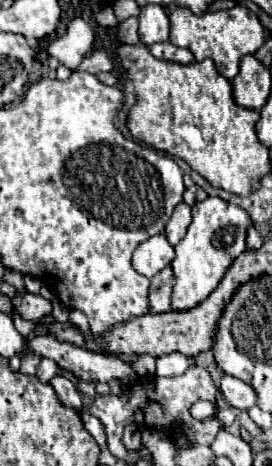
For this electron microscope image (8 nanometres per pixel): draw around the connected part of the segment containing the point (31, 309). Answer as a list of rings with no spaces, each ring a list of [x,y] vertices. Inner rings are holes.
[[[26,293],[22,297],[22,303],[18,307],[20,317],[26,321],[38,321],[46,315],[52,313],[52,303],[48,299],[44,299],[42,295],[34,295],[34,293]]]

